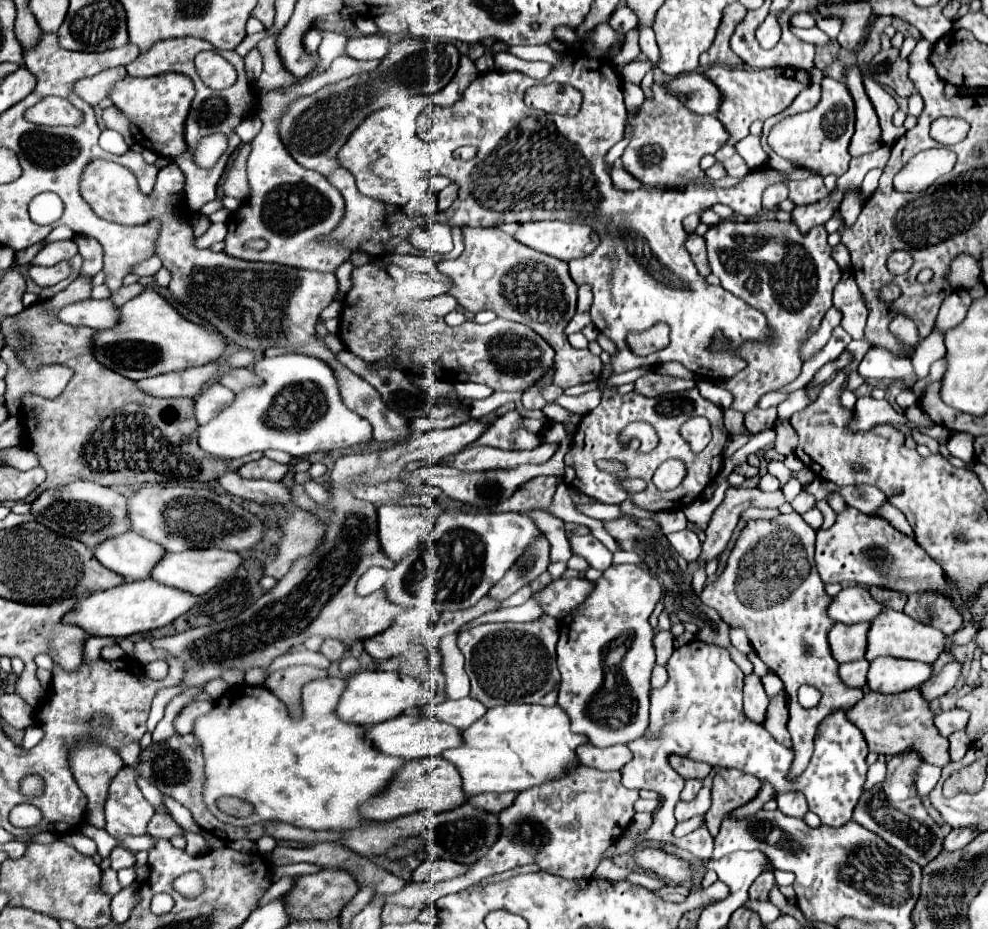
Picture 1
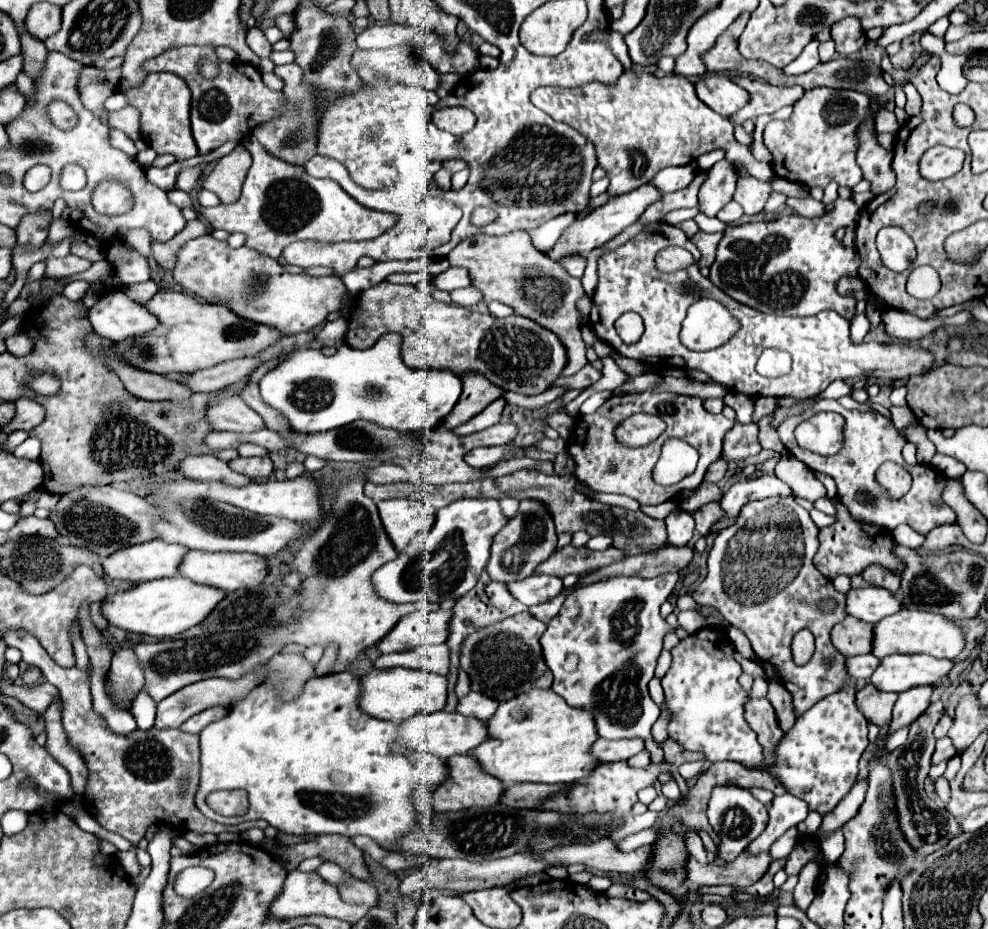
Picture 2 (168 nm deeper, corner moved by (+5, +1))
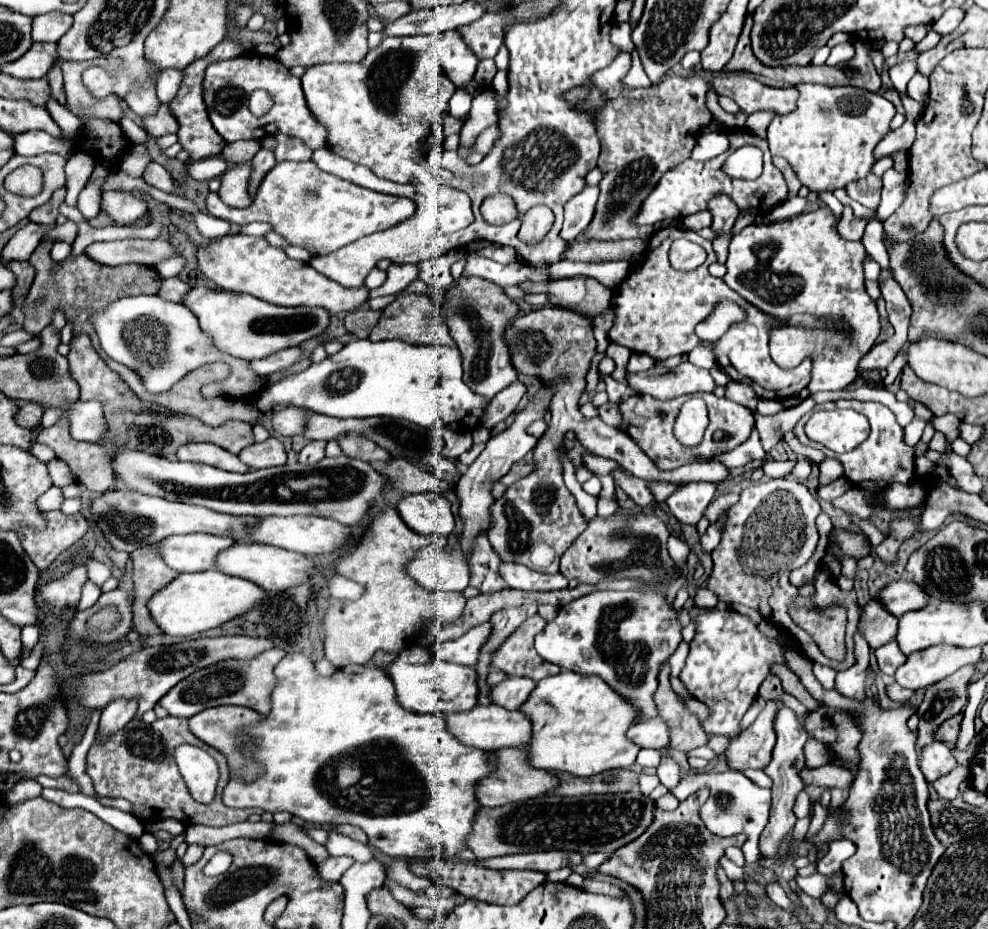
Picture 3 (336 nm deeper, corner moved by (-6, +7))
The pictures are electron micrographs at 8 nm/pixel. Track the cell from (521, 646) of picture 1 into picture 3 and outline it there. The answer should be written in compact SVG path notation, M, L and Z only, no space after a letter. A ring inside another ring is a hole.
M539 614L527 618L499 650L491 656L491 668L497 668L501 672L507 672L509 676L521 676L531 678L539 682L541 678L549 676L549 664L537 654L533 640L535 636L547 626L547 620L543 620Z

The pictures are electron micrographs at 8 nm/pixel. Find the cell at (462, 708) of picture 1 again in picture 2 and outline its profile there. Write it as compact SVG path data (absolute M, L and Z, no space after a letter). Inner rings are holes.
M470 692L458 702L458 712L464 716L478 716L478 720L490 720L498 708L498 700L482 696L480 692Z

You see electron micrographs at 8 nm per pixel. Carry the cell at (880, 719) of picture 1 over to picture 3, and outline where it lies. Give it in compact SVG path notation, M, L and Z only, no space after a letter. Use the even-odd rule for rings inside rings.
M893 682L893 684L887 686L887 696L889 696L893 702L897 702L897 704L905 704L905 702L909 702L909 698L913 696L913 690L907 690L907 688L903 688L903 686L900 686L897 682Z

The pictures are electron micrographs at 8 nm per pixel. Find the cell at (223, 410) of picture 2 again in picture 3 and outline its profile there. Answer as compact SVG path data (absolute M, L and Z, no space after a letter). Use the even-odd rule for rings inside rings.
M297 408L295 410L279 410L279 412L271 412L271 424L273 430L281 436L295 436L303 430L305 424L305 414L301 414Z

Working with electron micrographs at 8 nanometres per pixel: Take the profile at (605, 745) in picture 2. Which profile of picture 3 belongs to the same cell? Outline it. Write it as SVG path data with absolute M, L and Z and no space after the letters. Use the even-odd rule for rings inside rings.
M657 716L631 726L631 730L627 730L627 738L631 738L631 742L635 742L641 748L661 750L669 744L669 728L665 720Z

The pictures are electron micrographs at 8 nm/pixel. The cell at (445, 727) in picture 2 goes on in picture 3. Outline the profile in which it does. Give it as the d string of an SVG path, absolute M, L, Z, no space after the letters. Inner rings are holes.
M489 704L489 706L473 706L471 710L465 712L451 712L443 716L447 722L447 730L455 734L465 746L475 746L479 750L499 750L505 746L523 746L531 738L531 722L517 710L505 710L501 706ZM493 730L495 730L495 740L493 740Z

